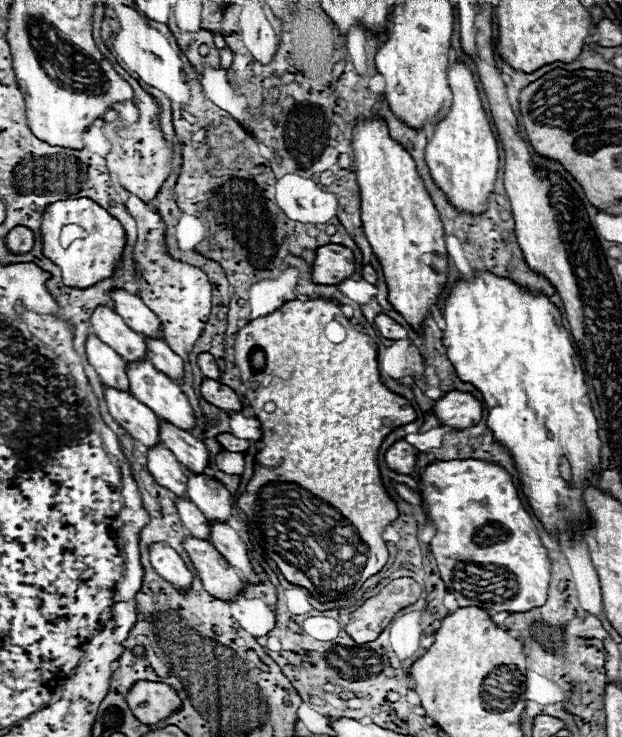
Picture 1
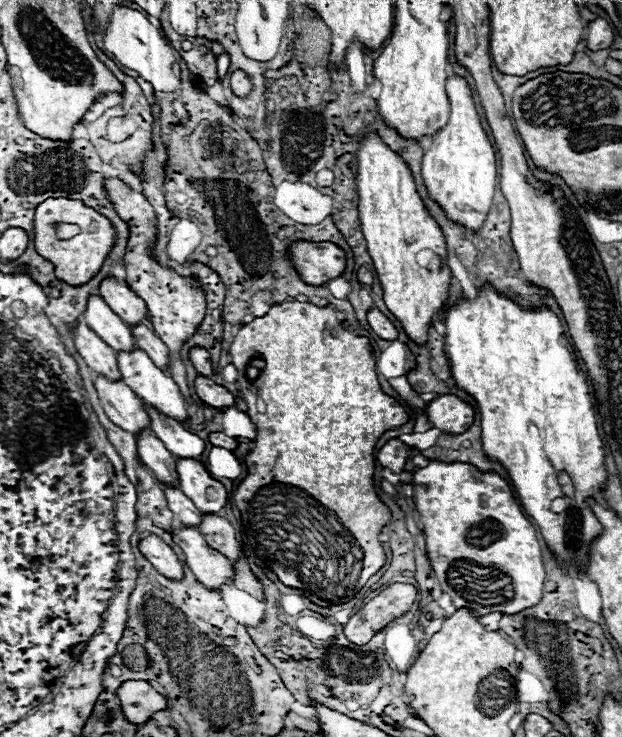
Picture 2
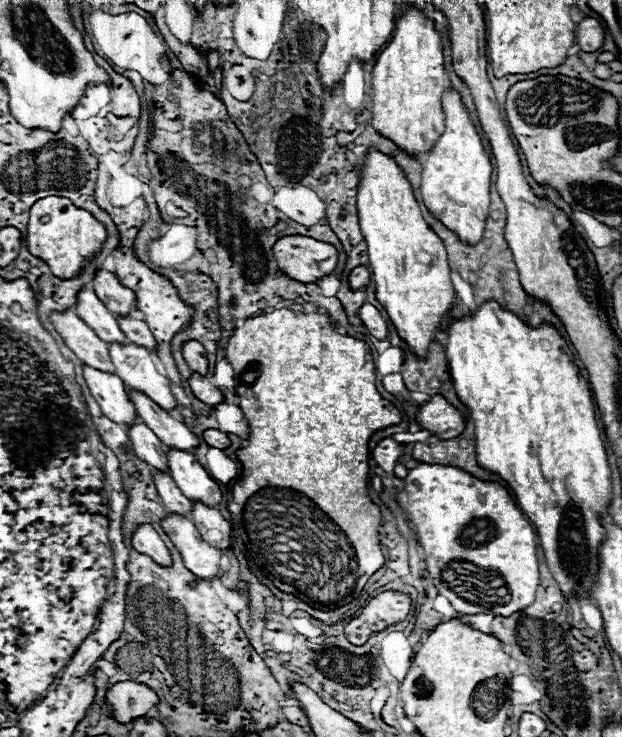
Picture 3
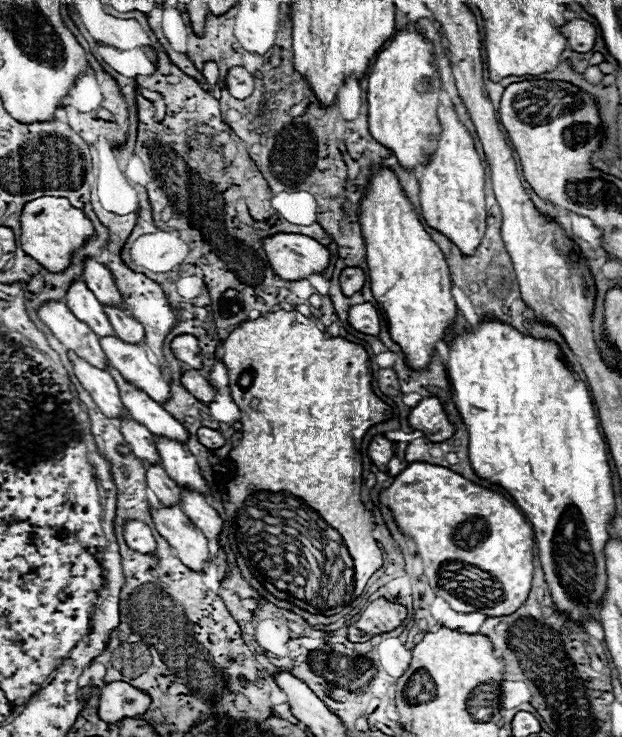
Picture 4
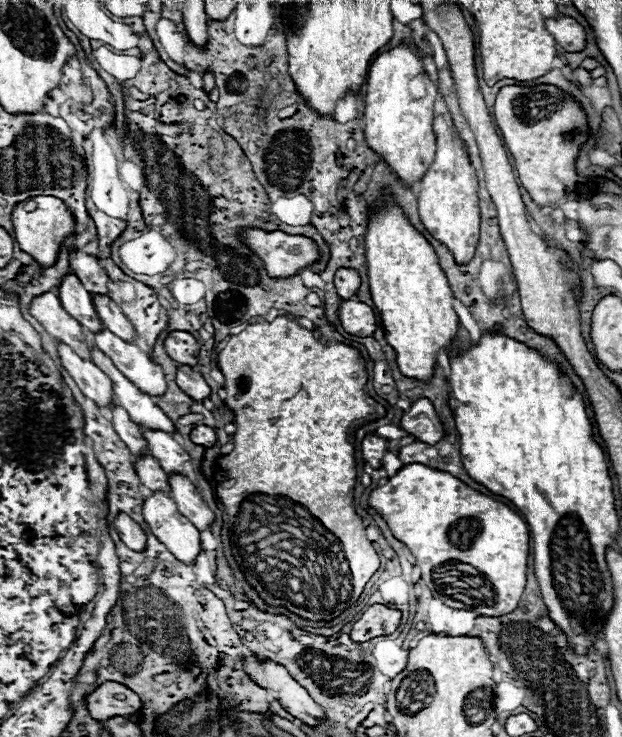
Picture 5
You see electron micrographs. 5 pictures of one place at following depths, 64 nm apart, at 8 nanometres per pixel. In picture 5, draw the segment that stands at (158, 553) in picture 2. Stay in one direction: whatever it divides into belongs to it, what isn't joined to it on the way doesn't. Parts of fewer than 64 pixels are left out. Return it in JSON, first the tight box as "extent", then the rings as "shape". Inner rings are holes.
{"extent":[114,514,146,552],"shape":[[[118,514],[116,522],[114,522],[116,530],[120,532],[122,542],[136,552],[142,552],[146,548],[146,532],[142,530],[142,526],[138,522],[134,522],[132,518],[128,518],[126,514]]]}

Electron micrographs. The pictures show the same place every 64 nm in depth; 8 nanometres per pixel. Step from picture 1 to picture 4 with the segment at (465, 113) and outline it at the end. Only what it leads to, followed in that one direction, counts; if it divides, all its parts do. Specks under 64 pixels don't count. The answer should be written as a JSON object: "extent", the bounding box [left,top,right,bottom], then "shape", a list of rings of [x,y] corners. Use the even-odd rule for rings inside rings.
{"extent":[420,104,486,254],"shape":[[[452,104],[448,108],[440,106],[438,118],[442,124],[442,134],[436,152],[420,172],[420,208],[428,226],[452,238],[452,242],[460,246],[464,254],[472,254],[486,228],[486,166],[476,150],[472,134],[460,122],[456,108]]]}

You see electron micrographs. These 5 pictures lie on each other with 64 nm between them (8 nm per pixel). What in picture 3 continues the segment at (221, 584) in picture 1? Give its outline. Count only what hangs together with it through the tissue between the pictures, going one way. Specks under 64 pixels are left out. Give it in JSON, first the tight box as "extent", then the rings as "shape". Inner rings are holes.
{"extent":[162,514,220,582],"shape":[[[172,514],[164,520],[162,528],[172,540],[172,544],[178,548],[184,564],[194,576],[208,582],[216,578],[216,574],[220,572],[220,552],[202,540],[200,532],[188,518]]]}

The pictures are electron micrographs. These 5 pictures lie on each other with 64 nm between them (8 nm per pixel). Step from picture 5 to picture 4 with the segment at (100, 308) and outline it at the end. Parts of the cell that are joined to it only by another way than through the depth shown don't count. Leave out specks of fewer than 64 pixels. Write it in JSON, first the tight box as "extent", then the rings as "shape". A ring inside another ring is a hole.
{"extent":[104,306,146,344],"shape":[[[104,306],[104,312],[108,314],[108,320],[112,322],[114,330],[116,330],[116,336],[124,342],[130,342],[130,344],[140,344],[144,342],[146,338],[146,332],[144,332],[144,326],[140,322],[136,322],[132,316],[128,316],[122,308],[110,308],[110,306]]]}

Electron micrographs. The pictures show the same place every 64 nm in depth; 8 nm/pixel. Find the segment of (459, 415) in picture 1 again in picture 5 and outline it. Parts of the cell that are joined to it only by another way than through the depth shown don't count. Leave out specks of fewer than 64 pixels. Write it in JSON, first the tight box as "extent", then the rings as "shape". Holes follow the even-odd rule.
{"extent":[400,398,446,442],"shape":[[[420,398],[412,404],[412,408],[402,416],[400,428],[422,442],[440,442],[446,434],[444,424],[428,398]]]}

